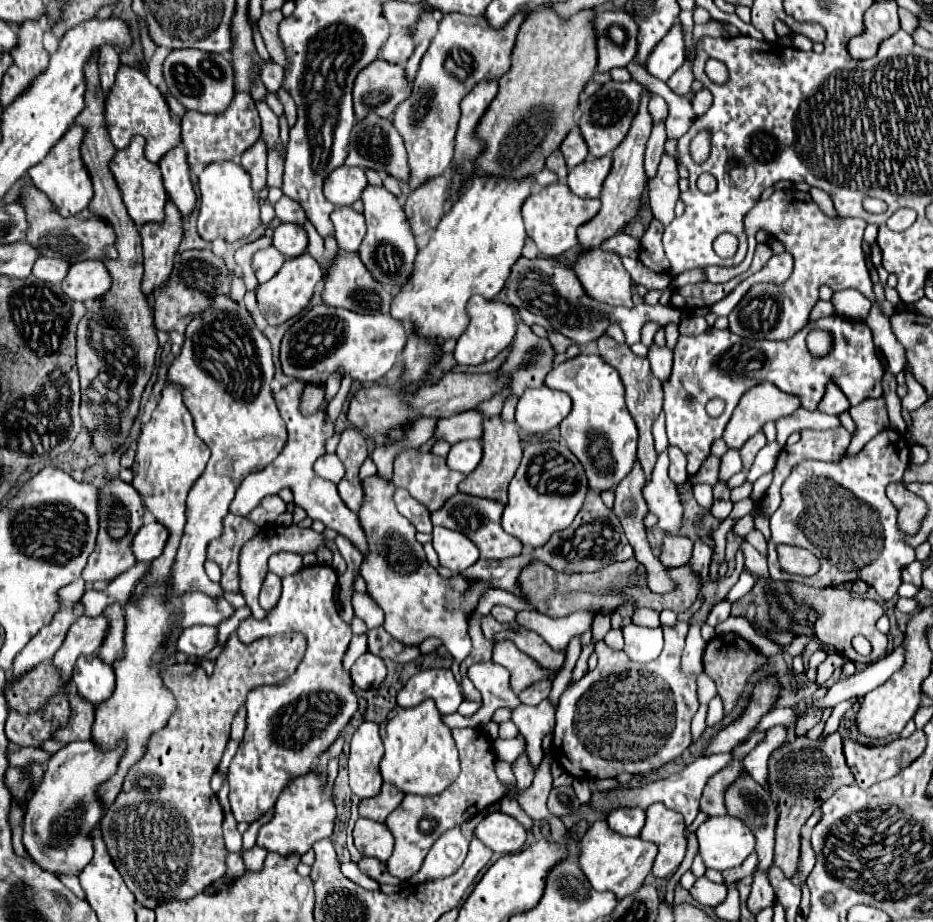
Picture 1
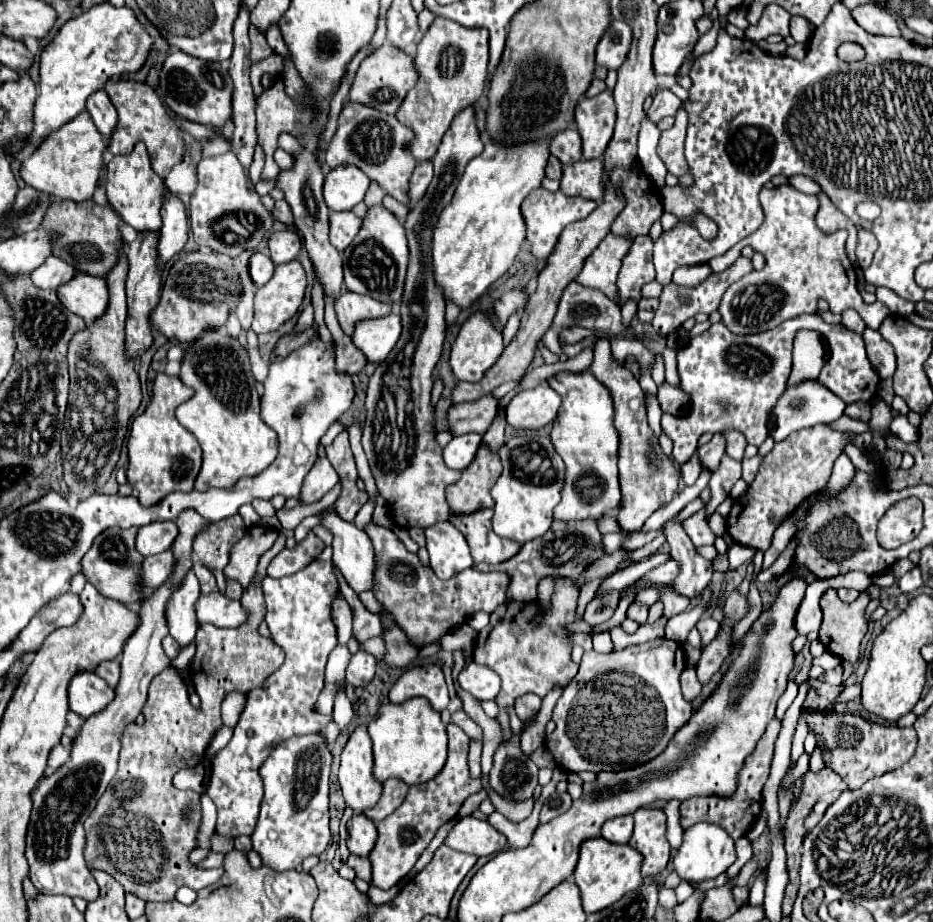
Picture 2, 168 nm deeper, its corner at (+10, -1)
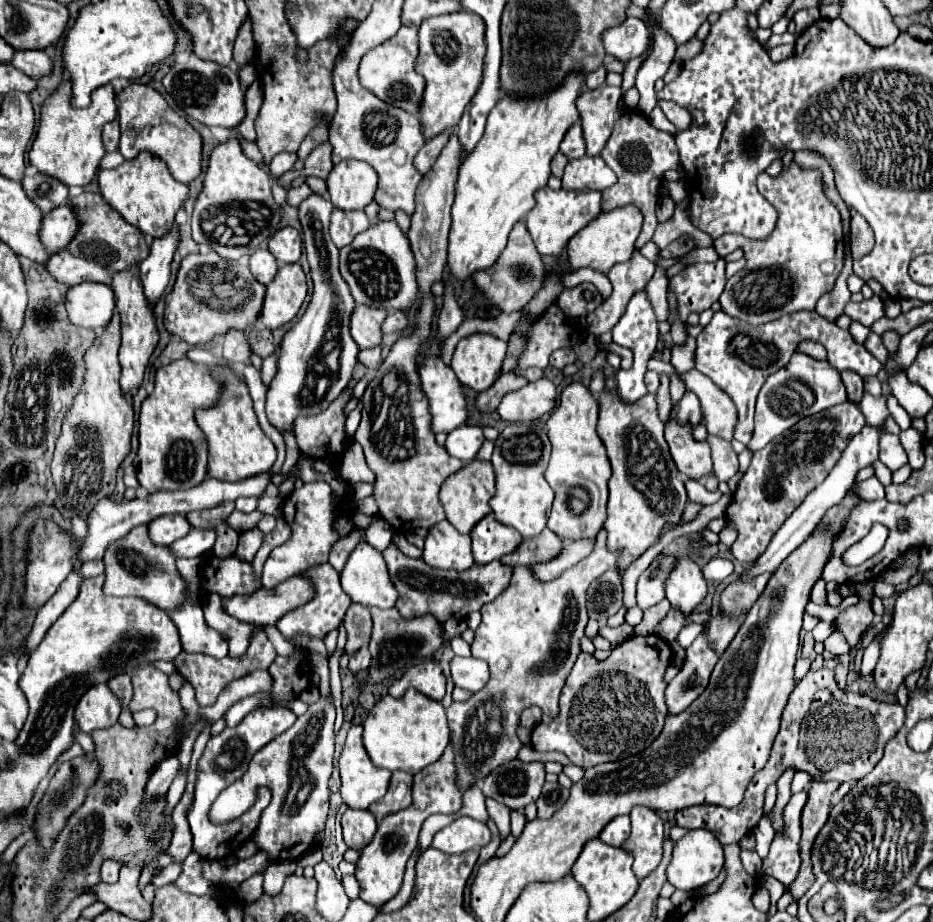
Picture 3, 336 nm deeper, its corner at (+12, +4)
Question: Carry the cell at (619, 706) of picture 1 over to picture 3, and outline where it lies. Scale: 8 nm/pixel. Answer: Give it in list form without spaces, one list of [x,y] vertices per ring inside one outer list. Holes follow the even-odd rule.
[[[658,634],[648,636],[630,636],[622,644],[618,644],[606,660],[596,660],[592,654],[580,654],[564,688],[560,694],[560,714],[552,720],[552,724],[538,724],[532,732],[532,748],[540,752],[562,752],[570,758],[572,764],[580,768],[590,768],[600,762],[618,762],[622,758],[634,756],[646,750],[662,732],[666,720],[666,700],[664,700],[664,674],[672,662],[672,648]],[[610,712],[610,728],[608,722],[600,726],[598,716]]]

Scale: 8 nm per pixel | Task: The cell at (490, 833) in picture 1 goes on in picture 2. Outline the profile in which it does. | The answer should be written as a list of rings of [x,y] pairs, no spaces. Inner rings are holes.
[[[462,817],[448,833],[444,845],[476,857],[488,857],[506,847],[506,837],[498,833],[488,821],[476,817]]]

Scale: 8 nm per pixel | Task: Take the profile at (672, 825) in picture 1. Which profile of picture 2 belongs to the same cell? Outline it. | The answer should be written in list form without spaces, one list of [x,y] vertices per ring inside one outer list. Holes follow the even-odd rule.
[[[642,807],[634,815],[634,833],[630,847],[642,853],[642,877],[658,875],[666,869],[670,859],[670,845],[666,841],[666,815],[662,809]]]

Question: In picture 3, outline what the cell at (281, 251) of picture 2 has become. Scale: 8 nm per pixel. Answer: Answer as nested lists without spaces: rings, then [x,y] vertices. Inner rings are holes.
[[[280,228],[268,242],[268,250],[274,254],[278,264],[292,264],[298,262],[302,254],[302,238],[300,232],[294,228]]]

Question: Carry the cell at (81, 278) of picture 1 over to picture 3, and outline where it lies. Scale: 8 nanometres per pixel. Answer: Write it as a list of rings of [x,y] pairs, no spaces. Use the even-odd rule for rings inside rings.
[[[82,282],[68,288],[66,310],[72,324],[102,330],[114,312],[114,292],[108,284]]]

